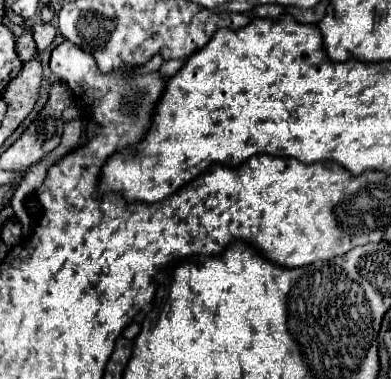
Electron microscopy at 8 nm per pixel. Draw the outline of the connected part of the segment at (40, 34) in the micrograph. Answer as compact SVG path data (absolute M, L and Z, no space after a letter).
M36 23L34 25L34 41L40 51L46 49L54 41L54 37L56 37L56 29L50 23Z

